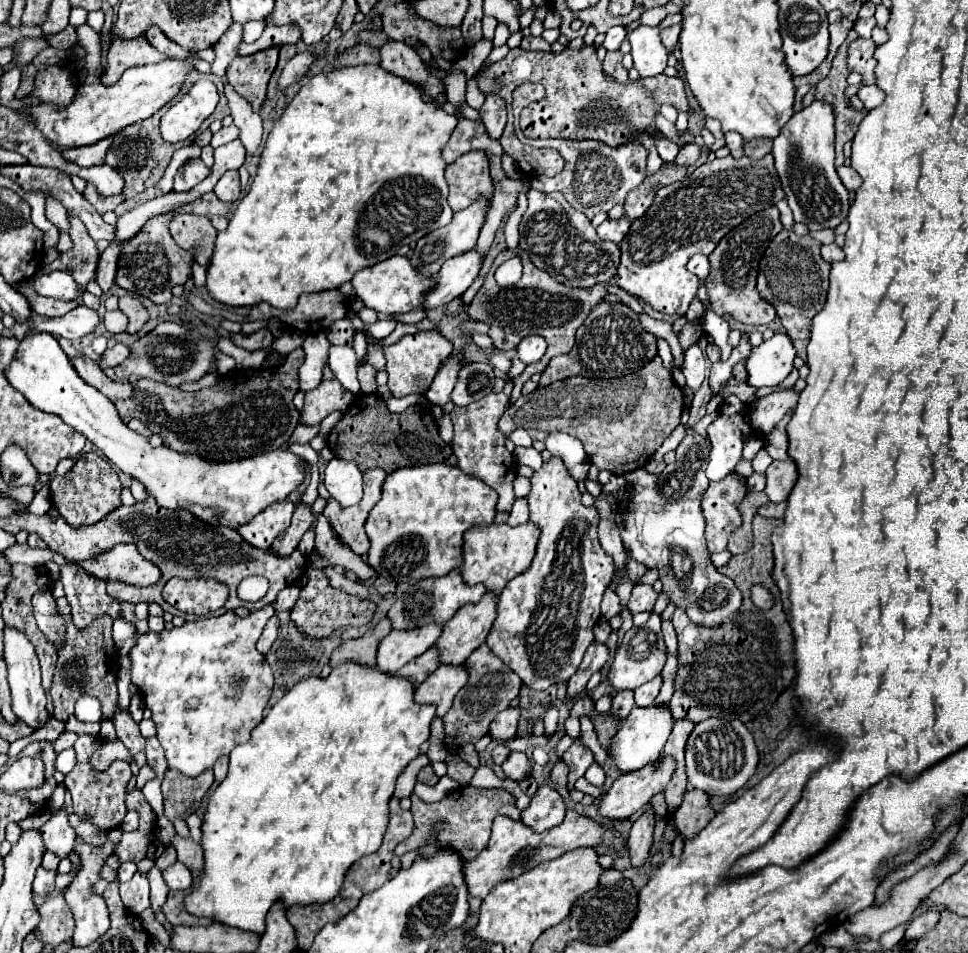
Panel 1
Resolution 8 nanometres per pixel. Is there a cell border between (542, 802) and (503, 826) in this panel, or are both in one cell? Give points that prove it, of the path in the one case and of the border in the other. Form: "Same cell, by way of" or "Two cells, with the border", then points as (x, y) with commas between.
Two cells, with the border (521, 818), (535, 832), (542, 832), (559, 825), (564, 820), (567, 810)

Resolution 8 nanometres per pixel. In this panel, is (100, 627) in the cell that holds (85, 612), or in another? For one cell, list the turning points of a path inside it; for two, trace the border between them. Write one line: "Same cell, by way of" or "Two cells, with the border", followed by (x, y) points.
Two cells, with the border (65, 597), (68, 600), (68, 603), (70, 604), (71, 616), (73, 616), (74, 623), (80, 629), (86, 628), (99, 615), (107, 615), (113, 618)

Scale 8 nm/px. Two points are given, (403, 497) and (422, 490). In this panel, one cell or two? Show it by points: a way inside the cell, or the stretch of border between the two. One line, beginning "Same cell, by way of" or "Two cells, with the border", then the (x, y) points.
Same cell, by way of (424, 501)

